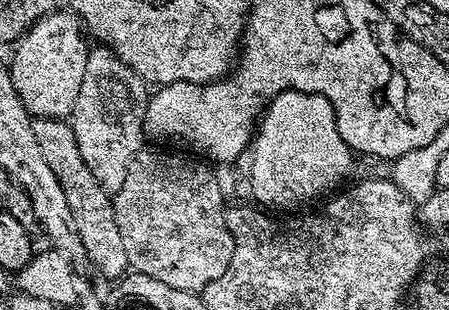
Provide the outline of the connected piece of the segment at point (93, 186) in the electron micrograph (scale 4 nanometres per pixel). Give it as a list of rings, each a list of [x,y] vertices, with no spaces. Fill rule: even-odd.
[[[39,117],[32,122],[32,126],[39,151],[43,153],[47,167],[51,167],[55,173],[59,187],[63,189],[67,208],[71,211],[69,223],[83,243],[88,264],[97,265],[98,271],[109,283],[116,282],[126,276],[131,263],[127,259],[127,250],[123,248],[123,239],[119,236],[119,226],[115,224],[113,197],[103,187],[99,187],[99,179],[95,179],[87,163],[83,163],[83,155],[79,155],[79,145],[75,143],[73,127],[68,120]]]

